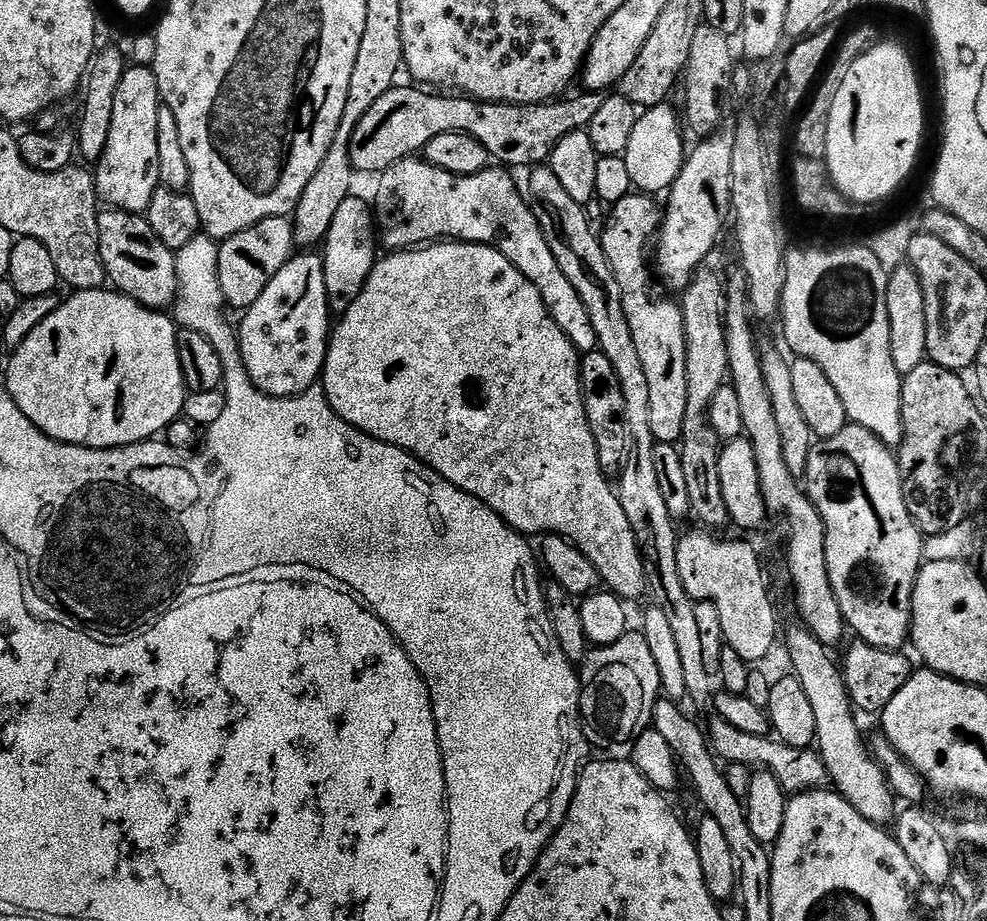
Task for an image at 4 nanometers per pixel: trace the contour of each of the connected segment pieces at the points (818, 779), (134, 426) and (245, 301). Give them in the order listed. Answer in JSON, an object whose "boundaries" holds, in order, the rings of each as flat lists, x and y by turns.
{"boundaries":[[[717,718,712,724,712,729,707,729,706,735,712,751,721,761,728,764,744,764,753,770,772,772,780,779,780,785,789,794,820,790,829,783,824,759,819,751,812,748,795,748,780,743,776,738,745,734,744,731,738,730,738,726,723,718]],[[108,286,85,292,76,290,71,295,69,300,65,299,60,303,58,310,54,310,50,318,46,318,46,322,34,326,26,342,22,342,22,346,9,355,12,357,8,360,6,387,10,398,18,402,18,410,22,410,22,414,26,414,26,418,30,418,30,422,34,422,38,430,42,430,50,438,61,440,64,444,77,444,83,448,124,448,127,444,142,444,145,440,159,437,161,435,159,432,163,428,168,428,176,419,181,419,186,399,182,362,178,358,178,338,176,337,178,325,175,319,167,311,147,308,134,298]],[[287,216,266,218,246,230,234,234,229,240,223,241,218,254,218,282,222,286,225,305,232,307,233,304,234,307,240,308,239,310,252,308,254,302,258,302,258,298,262,298,262,290,266,290,266,286,270,286,274,274,278,274,278,270,282,270,282,266,286,266,286,262,291,260,293,255,294,224]]]}

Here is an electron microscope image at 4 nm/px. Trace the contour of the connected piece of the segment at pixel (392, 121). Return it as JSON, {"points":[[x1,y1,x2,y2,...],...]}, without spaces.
{"points":[[394,86,382,94,382,98,366,110,366,118,358,122,350,144,352,167,357,173,384,172,398,162,423,153,430,138,446,133,466,134,474,138,499,165,513,169,520,166,532,168,545,163,566,134,585,129,608,97,605,92,585,91,582,96,554,104,486,103,472,97,433,94,420,86,400,87]]}

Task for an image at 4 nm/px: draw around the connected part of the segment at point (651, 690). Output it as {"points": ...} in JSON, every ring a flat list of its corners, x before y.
{"points":[[629,630,618,642,593,647,578,675,582,685,580,714,589,737,616,736,615,743,624,746,652,728,654,706,662,699,662,689,658,662,654,662,643,631]]}

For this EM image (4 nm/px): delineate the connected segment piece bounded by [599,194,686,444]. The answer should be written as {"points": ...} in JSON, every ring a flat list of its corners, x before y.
{"points":[[633,194,622,198,622,202,611,205,612,221,605,226,604,232,599,233,599,237,602,250,618,282,618,290,622,294,622,310,626,314,626,322,630,322,630,334,634,338,634,346,638,349,638,358,642,358,642,366,646,370,646,383,650,386,652,436,657,444,676,444,684,435,686,418,686,330,679,303,675,299,667,300,663,296,665,293,661,291,654,279,650,253,653,251,654,241,659,237,660,227,664,223,664,214,661,205,656,205,652,200,655,199,648,194]]}

